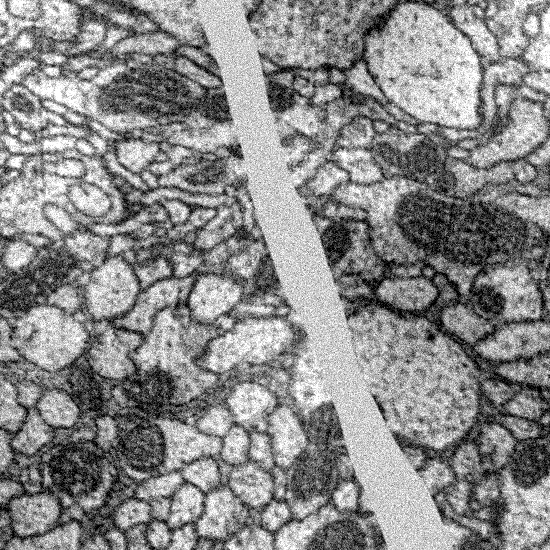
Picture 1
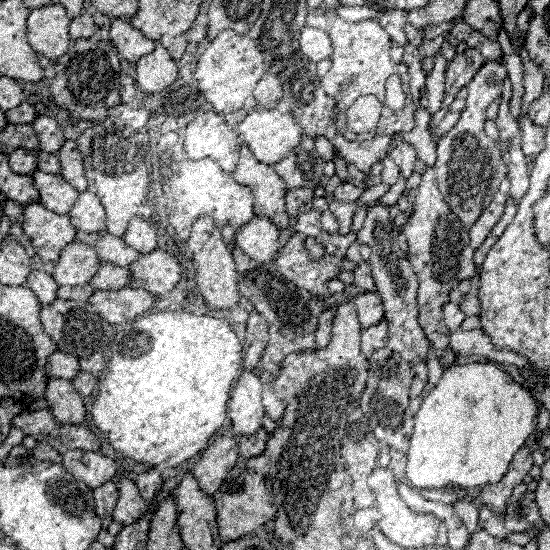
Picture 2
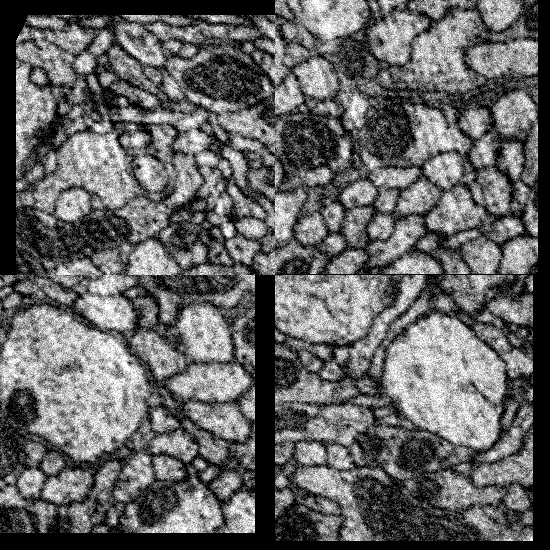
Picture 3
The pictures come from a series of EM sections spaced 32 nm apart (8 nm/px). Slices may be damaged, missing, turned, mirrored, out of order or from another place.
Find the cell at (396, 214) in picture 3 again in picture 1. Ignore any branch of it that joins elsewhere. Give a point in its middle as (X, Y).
(189, 503)

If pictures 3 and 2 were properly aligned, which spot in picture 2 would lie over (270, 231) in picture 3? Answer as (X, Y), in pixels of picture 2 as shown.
(328, 244)

